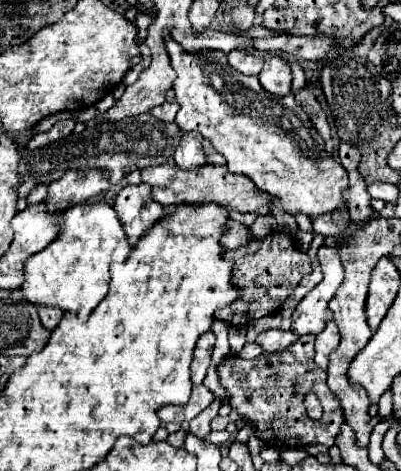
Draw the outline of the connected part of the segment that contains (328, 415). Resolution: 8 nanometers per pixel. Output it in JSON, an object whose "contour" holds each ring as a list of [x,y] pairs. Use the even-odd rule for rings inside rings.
{"contour":[[[301,335],[299,341],[285,351],[263,353],[251,361],[235,355],[217,365],[217,375],[229,393],[231,409],[237,411],[239,417],[251,421],[255,435],[277,451],[299,449],[311,443],[331,447],[345,421],[341,401],[327,387],[327,373],[313,365],[313,343],[315,335]],[[309,393],[315,393],[323,405],[323,417],[319,421],[311,419],[305,411],[305,397]]]}

